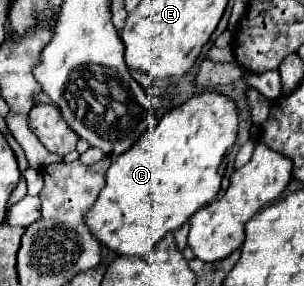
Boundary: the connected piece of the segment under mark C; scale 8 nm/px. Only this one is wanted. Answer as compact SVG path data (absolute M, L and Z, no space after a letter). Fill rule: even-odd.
M200 92L166 112L154 132L142 134L128 152L112 160L106 186L86 214L92 234L122 256L148 254L164 234L178 230L198 208L214 200L222 182L222 164L236 136L238 106L226 94Z

